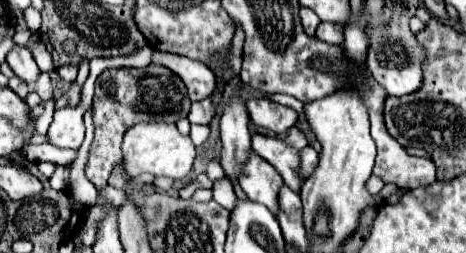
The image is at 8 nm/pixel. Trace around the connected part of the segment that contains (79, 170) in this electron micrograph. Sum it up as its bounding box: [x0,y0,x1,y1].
[69,110,97,208]

